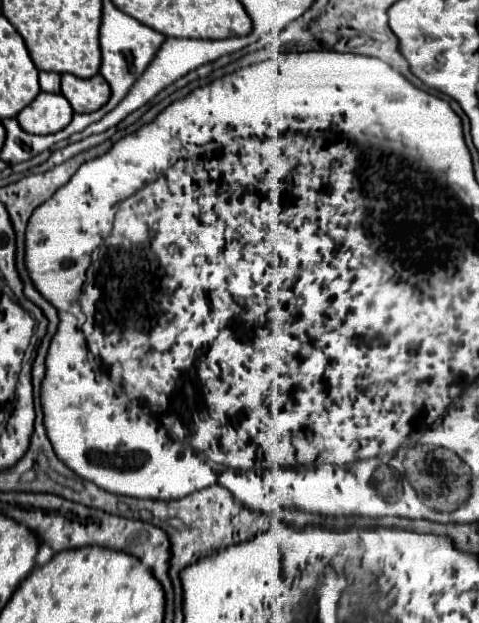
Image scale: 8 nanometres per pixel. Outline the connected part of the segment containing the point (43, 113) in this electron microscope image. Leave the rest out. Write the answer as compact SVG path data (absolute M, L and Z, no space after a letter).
M41 91L37 99L17 115L17 121L27 133L49 135L65 129L71 123L71 117L73 109L63 95Z

